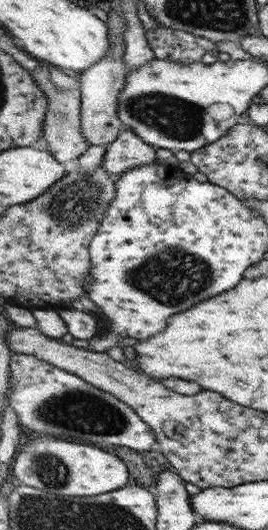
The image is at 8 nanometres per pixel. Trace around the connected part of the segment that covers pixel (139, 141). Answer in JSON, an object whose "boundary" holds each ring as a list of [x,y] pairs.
{"boundary":[[[128,126],[124,127],[119,139],[108,147],[103,166],[112,175],[122,176],[157,160],[155,146]]]}

